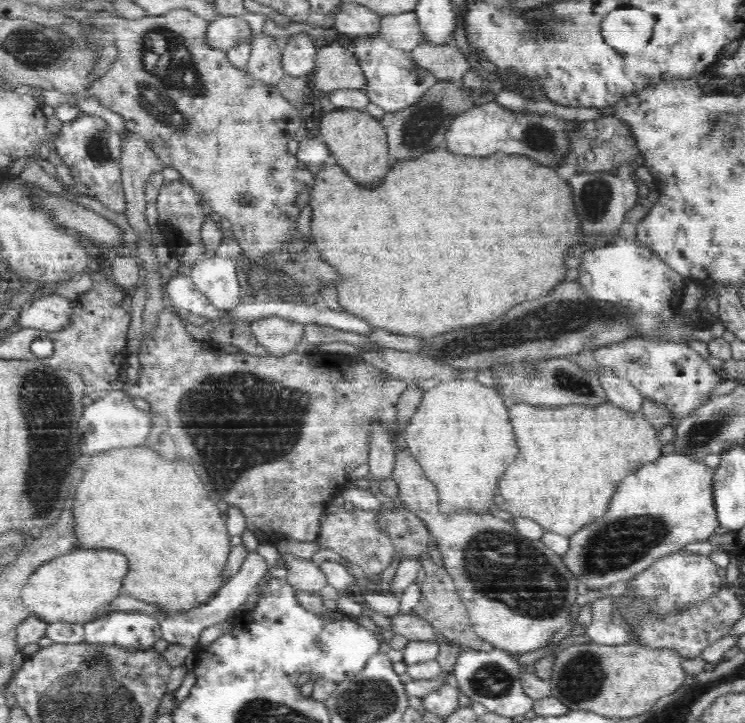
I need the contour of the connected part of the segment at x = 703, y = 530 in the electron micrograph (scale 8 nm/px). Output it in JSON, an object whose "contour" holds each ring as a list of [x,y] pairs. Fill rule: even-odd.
{"contour":[[[667,449],[658,460],[625,476],[612,496],[607,514],[592,526],[568,537],[571,550],[561,557],[572,576],[581,580],[590,591],[602,591],[612,584],[631,580],[655,564],[656,560],[683,551],[688,544],[709,539],[720,526],[714,503],[714,474],[715,470],[705,465],[700,457]]]}

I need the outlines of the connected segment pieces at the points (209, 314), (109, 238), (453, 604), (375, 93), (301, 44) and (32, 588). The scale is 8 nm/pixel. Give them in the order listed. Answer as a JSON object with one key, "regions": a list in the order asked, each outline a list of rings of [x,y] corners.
{"regions":[[[[176,274],[165,285],[166,299],[170,307],[184,308],[207,321],[221,320],[224,310],[214,306],[193,283],[190,275]]],[[[52,195],[46,202],[42,202],[42,205],[52,209],[56,223],[75,228],[76,232],[84,235],[93,244],[114,248],[119,247],[120,240],[123,240],[123,232],[119,226],[115,226],[101,214],[86,209],[74,200]]],[[[429,555],[423,556],[422,567],[426,576],[421,584],[420,601],[413,609],[414,614],[427,620],[434,627],[436,634],[444,636],[444,642],[446,643],[456,644],[462,648],[477,651],[492,650],[494,646],[482,640],[473,631],[471,622],[469,621],[469,614],[461,599],[457,596],[456,586],[450,574],[440,564],[435,564]]],[[[380,34],[360,38],[354,46],[354,57],[358,59],[366,77],[367,84],[363,89],[367,92],[368,100],[386,113],[414,106],[430,87],[439,82],[430,72],[417,66],[409,52],[395,48]]],[[[298,33],[287,38],[288,44],[281,50],[281,63],[285,75],[305,77],[315,68],[317,46],[306,33]]],[[[76,547],[54,560],[42,564],[28,577],[21,596],[34,617],[54,622],[75,622],[83,625],[94,620],[98,608],[106,607],[123,593],[123,578],[130,568],[128,558],[111,549]]]]}

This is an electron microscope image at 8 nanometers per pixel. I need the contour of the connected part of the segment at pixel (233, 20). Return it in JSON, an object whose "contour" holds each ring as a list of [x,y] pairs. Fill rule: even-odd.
{"contour":[[[220,16],[208,24],[205,40],[210,48],[228,52],[234,46],[252,40],[252,28],[243,16]]]}

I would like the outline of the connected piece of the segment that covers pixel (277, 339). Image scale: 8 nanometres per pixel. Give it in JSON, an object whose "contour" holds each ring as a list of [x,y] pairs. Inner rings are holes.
{"contour":[[[269,316],[257,319],[249,324],[258,342],[268,349],[270,355],[281,357],[294,350],[299,351],[304,344],[303,327],[281,317]]]}

